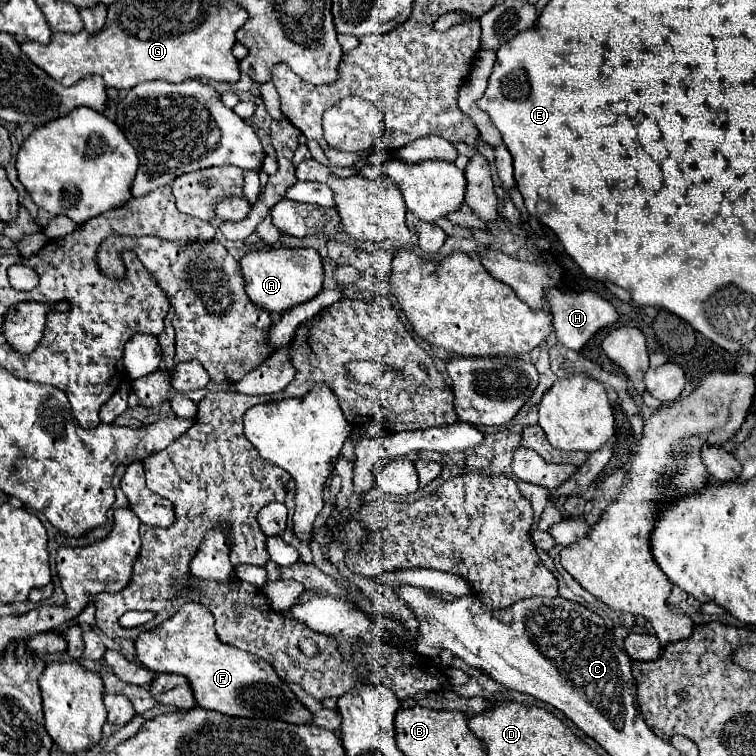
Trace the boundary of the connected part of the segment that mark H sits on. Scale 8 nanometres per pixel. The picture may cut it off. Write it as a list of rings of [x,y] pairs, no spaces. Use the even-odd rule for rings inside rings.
[[[550,287],[546,293],[546,301],[552,309],[552,317],[554,317],[554,331],[556,331],[556,341],[566,345],[572,351],[580,351],[588,339],[600,331],[600,327],[608,327],[614,325],[618,321],[618,311],[600,295],[592,293],[592,291],[584,291],[584,293],[562,293],[556,287]]]

